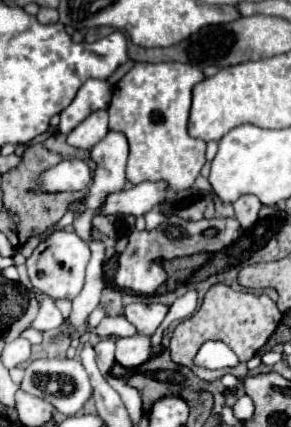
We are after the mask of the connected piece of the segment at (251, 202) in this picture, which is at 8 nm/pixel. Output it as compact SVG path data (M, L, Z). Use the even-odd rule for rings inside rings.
M242 195L240 199L234 201L236 219L240 221L242 229L252 229L258 223L260 207L262 207L262 203L254 195Z

